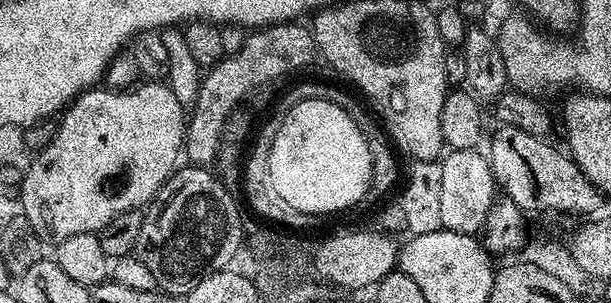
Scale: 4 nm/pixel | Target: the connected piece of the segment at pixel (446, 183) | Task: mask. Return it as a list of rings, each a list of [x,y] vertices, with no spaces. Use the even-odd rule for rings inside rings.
[[[456,148],[447,151],[440,160],[440,222],[442,227],[474,236],[483,231],[486,214],[494,200],[494,172],[485,151],[478,148]]]

